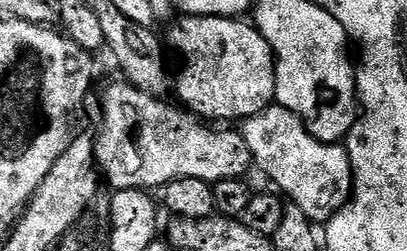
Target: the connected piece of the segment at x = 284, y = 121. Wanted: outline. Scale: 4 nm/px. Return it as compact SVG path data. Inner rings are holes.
M273 103L258 115L244 118L242 132L252 152L255 168L257 170L260 168L277 185L275 188L291 204L302 207L302 211L306 211L306 215L313 223L327 223L351 199L354 182L352 180L352 164L348 158L347 148L340 143L331 145L317 139L304 126L303 121L293 115L289 109L283 109L280 105Z

